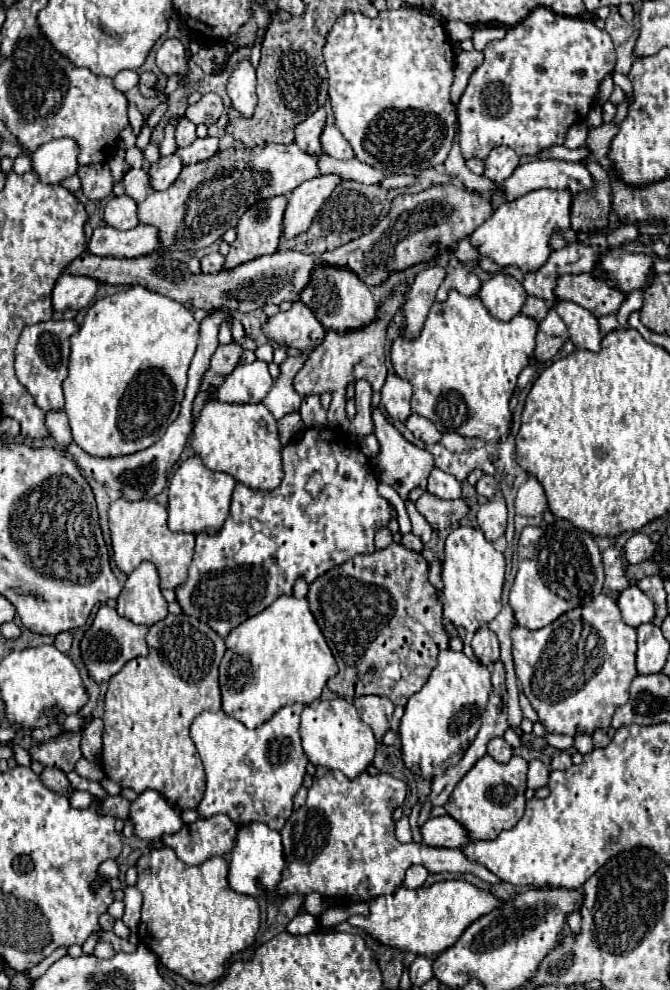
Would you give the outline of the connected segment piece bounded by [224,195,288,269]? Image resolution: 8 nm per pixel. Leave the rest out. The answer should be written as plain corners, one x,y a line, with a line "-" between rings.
278,195
278,197
270,197
270,199
260,199
246,209
246,213
240,217
240,221
236,225
236,241
230,245
230,253
226,255
224,269
234,269
242,263
248,263
256,257
274,253
278,249
278,243
280,243
280,237
284,231
282,221
284,221
286,205
288,205
288,199
284,195

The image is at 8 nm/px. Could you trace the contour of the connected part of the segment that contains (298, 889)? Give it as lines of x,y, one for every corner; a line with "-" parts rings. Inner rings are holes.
328,771
322,779
314,779
308,789
306,803
292,813
280,831
288,867
278,887
280,895
318,891
336,903
370,901
376,895
388,895
402,887
404,873
410,865
420,863
432,873
472,873
482,881
502,883
498,875
484,865
470,861
462,849
436,849
426,845
402,845
394,837
392,813
406,797
406,783
386,773
362,773
350,781
340,771

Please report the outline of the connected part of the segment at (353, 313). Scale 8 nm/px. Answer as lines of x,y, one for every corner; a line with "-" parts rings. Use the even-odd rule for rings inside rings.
318,267
312,273
308,287
302,291
300,299
312,309
314,317
326,327
338,333
356,331
376,321
376,303
370,289
350,271
340,267

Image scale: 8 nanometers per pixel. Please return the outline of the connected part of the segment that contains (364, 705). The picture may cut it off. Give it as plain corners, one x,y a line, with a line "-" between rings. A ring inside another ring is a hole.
364,695
354,699
354,707
360,715
360,719
374,731
376,741
382,741
384,733
390,729
390,717
394,711
394,705
386,697
378,695

